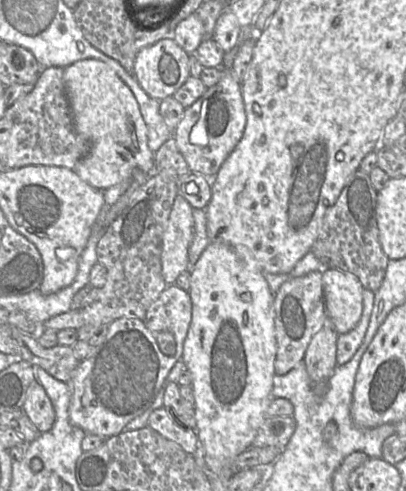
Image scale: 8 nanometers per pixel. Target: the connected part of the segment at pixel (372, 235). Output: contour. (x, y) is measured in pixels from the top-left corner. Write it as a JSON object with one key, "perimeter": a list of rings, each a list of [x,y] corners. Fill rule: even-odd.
{"perimeter":[[[358,168],[348,179],[334,205],[325,213],[311,249],[324,263],[324,267],[337,268],[355,275],[364,289],[373,292],[381,286],[389,260],[379,242],[376,206],[377,191],[370,176]]]}

